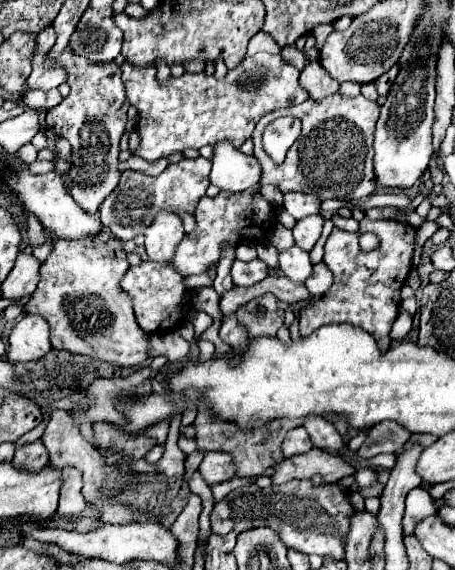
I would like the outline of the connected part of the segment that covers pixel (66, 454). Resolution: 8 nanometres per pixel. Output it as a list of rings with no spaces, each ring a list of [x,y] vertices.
[[[54,409],[50,413],[50,421],[48,421],[48,427],[42,435],[42,441],[50,453],[50,461],[54,467],[62,469],[66,465],[72,465],[72,467],[78,467],[82,471],[82,477],[84,477],[84,487],[82,487],[82,495],[86,499],[86,503],[90,503],[92,507],[96,507],[100,513],[102,513],[102,521],[154,521],[150,515],[144,515],[144,513],[134,513],[132,509],[126,509],[126,505],[120,505],[116,499],[110,499],[108,493],[102,489],[102,483],[104,483],[104,457],[98,449],[94,449],[82,435],[80,435],[80,427],[74,423],[74,419],[66,413],[66,411],[60,411],[60,409]]]

